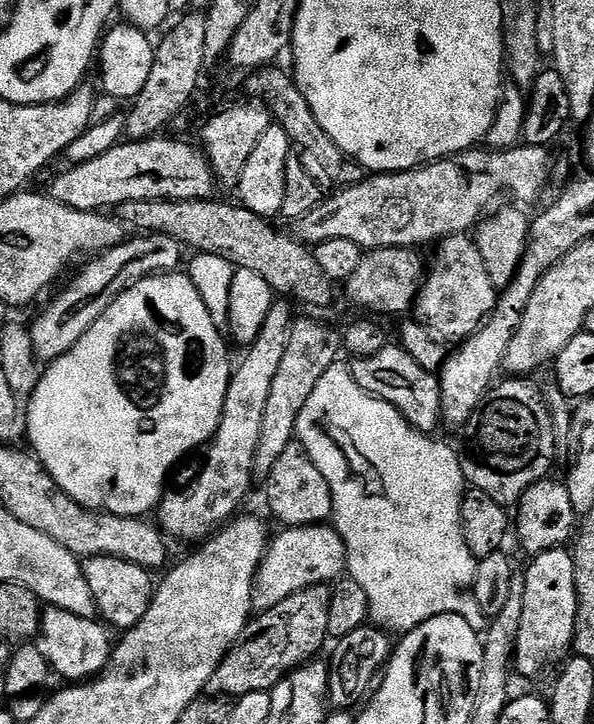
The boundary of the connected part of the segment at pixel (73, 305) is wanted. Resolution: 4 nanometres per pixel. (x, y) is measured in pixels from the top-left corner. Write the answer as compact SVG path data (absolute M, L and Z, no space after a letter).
M129 241L116 245L102 253L97 253L76 276L76 278L62 291L46 308L46 310L37 318L36 322L31 323L30 331L35 357L45 363L53 363L61 359L66 352L64 349L64 340L62 334L62 322L66 316L72 313L78 306L102 295L117 280L118 276L125 270L128 264L128 256L134 256L142 252L142 246L136 242Z

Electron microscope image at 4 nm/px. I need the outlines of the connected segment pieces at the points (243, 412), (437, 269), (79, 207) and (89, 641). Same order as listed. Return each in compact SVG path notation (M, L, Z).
M278 300L272 304L262 330L247 349L246 358L237 368L235 365L228 381L220 424L216 427L216 433L207 449L208 461L205 462L204 469L197 474L196 481L189 488L184 488L181 492L169 491L161 499L158 505L158 528L169 541L185 540L188 544L195 540L204 542L241 511L240 503L243 502L250 484L254 482L252 466L260 439L264 409L294 321L289 305L291 303L286 300Z
M467 235L449 236L436 249L436 257L432 264L430 260L430 267L415 297L415 319L441 342L463 342L491 317L496 308L498 289L486 274L475 243Z
M151 138L137 142L121 142L116 147L107 150L106 154L94 158L85 164L69 167L52 184L51 199L59 204L65 204L67 208L73 208L78 212L95 212L108 210L104 208L119 209L126 202L142 202L143 200L199 200L207 197L214 185L214 173L205 157L199 151L196 152L188 144L180 140L162 140L163 138Z
M55 610L45 611L41 615L38 647L55 675L57 672L58 675L65 676L65 681L68 682L84 682L107 667L113 645L108 644L108 636L104 633L105 625L96 623L95 619L84 619Z

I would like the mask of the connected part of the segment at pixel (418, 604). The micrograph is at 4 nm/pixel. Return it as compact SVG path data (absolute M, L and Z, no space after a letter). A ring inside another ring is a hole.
M340 362L332 364L324 376L319 378L313 393L307 398L306 404L302 406L301 412L304 416L298 414L294 436L309 456L310 462L325 479L326 486L330 488L333 504L332 516L340 516L340 526L336 531L344 539L344 548L352 548L352 569L347 571L347 575L350 576L356 572L356 576L352 580L358 582L358 585L362 586L366 592L368 620L385 633L403 634L414 631L422 622L435 616L454 614L458 618L466 618L466 622L470 622L470 626L475 632L483 633L486 628L486 617L472 596L472 584L475 582L478 560L477 557L470 554L460 529L460 504L464 501L466 483L460 469L457 449L455 447L453 449L447 448L444 444L435 444L431 435L412 427L408 423L408 419L397 408L390 406L390 402L379 400L366 390L362 390L362 386L358 386L358 382L352 377L351 371L347 367L343 368L342 364Z

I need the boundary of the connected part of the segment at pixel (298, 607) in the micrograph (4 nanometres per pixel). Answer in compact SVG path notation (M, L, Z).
M313 584L288 596L280 605L269 611L263 611L249 619L242 637L225 654L224 660L214 670L207 684L207 691L216 698L239 698L248 693L271 691L291 672L313 661L324 642L328 640L328 604L332 598L333 587L329 584Z

